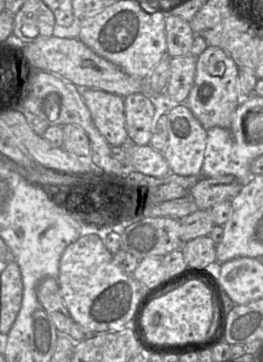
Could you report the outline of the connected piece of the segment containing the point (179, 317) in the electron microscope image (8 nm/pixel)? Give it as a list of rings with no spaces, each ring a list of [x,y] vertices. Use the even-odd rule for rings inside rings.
[[[197,277],[157,296],[145,307],[141,324],[146,339],[156,344],[181,344],[205,340],[213,331],[218,319],[218,309],[212,287]]]

